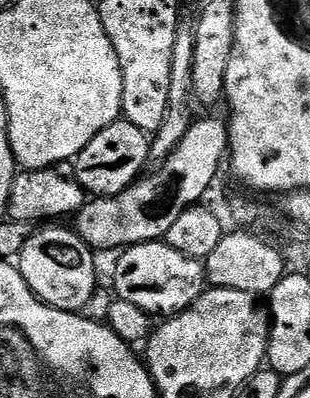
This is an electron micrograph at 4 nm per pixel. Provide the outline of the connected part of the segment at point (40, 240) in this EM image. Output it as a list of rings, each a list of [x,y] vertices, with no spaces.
[[[44,226],[37,236],[29,235],[18,257],[18,267],[39,300],[63,312],[80,314],[98,287],[97,257],[75,230],[60,227],[64,226]]]

